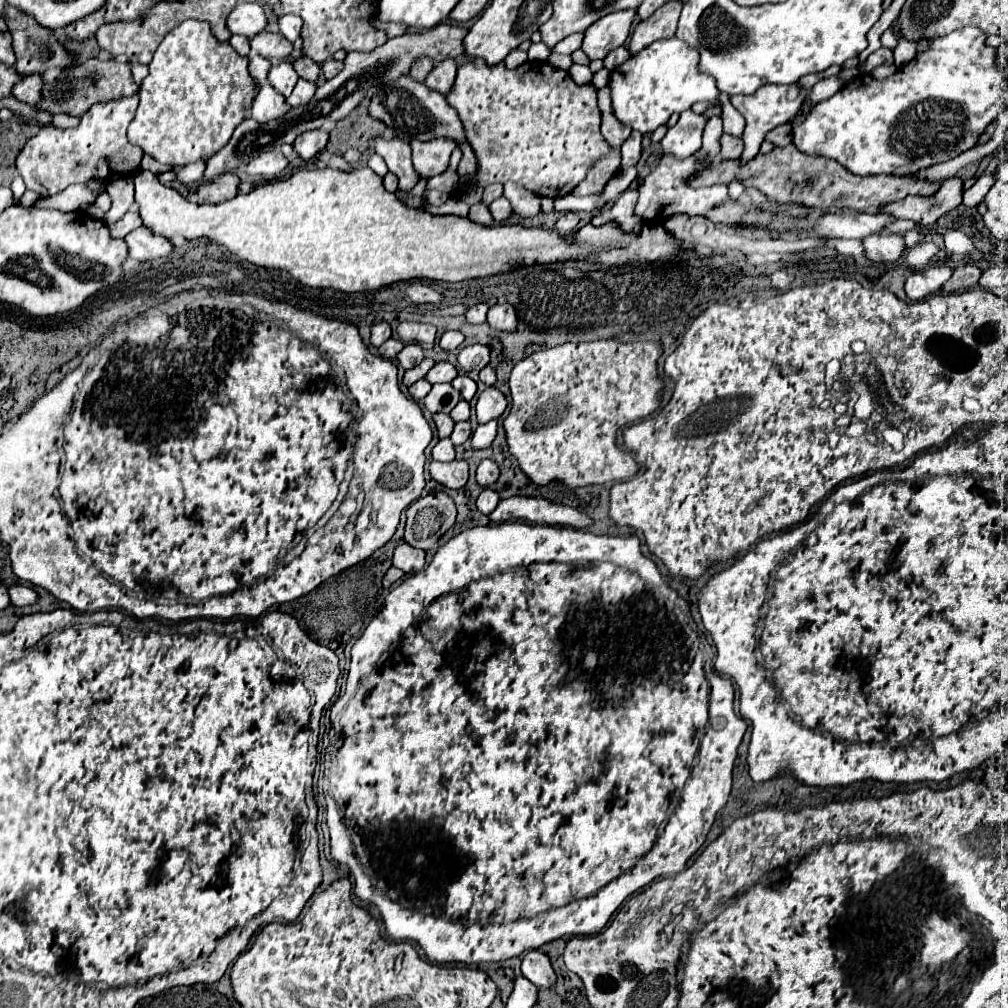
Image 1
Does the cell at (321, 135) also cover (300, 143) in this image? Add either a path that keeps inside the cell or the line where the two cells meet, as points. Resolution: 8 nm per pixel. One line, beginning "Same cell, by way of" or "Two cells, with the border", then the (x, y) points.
Same cell, by way of (311, 140)

